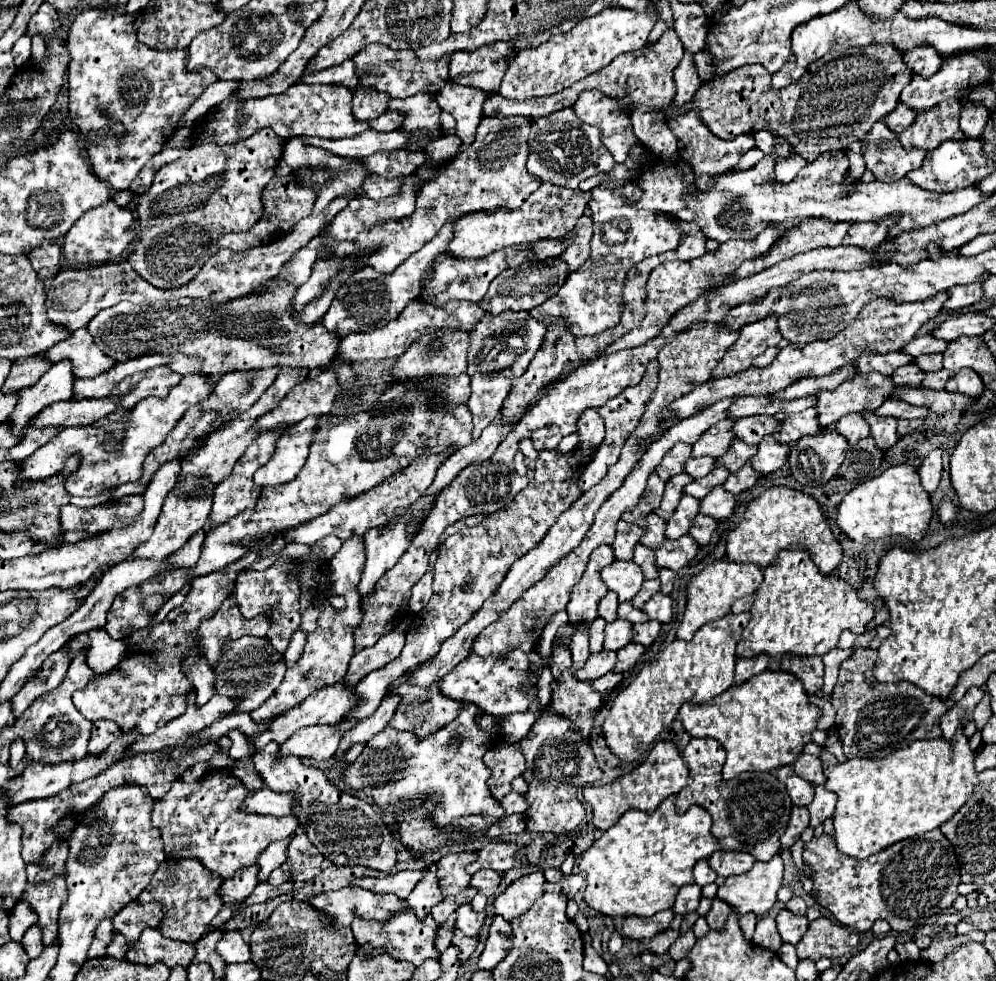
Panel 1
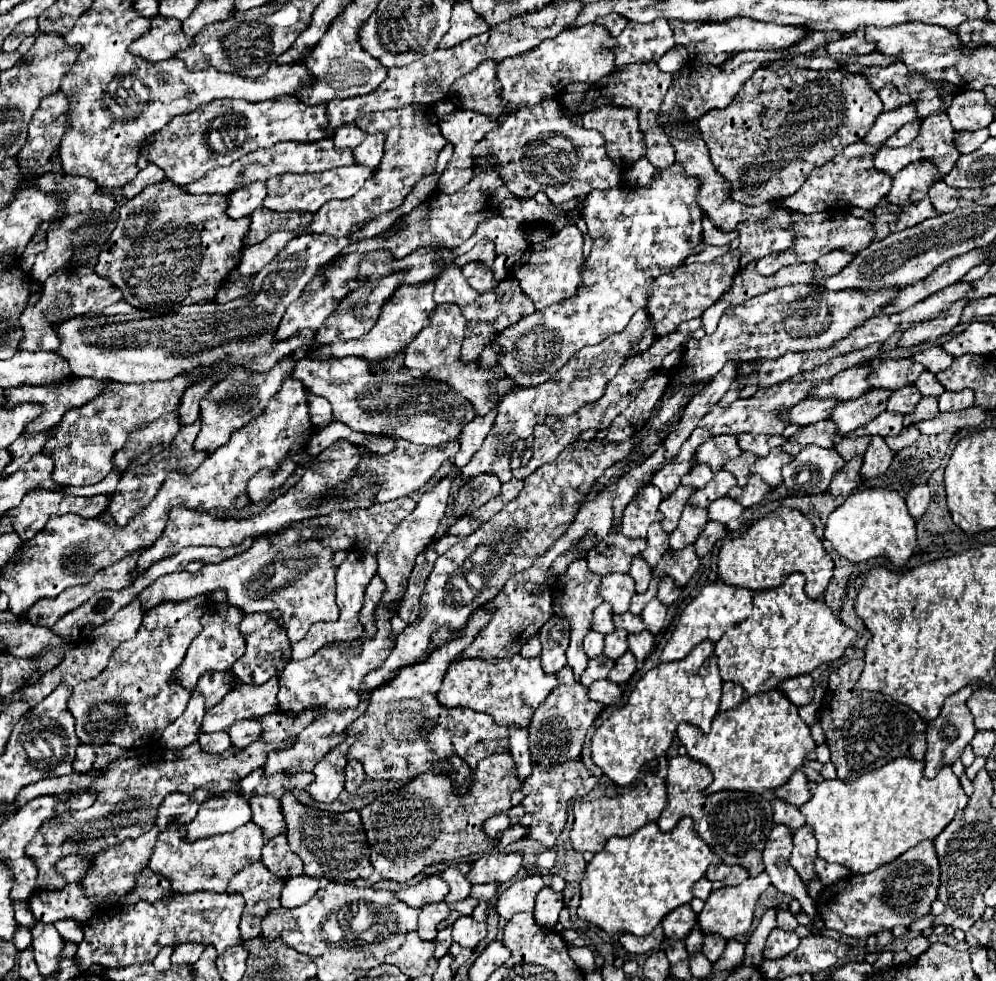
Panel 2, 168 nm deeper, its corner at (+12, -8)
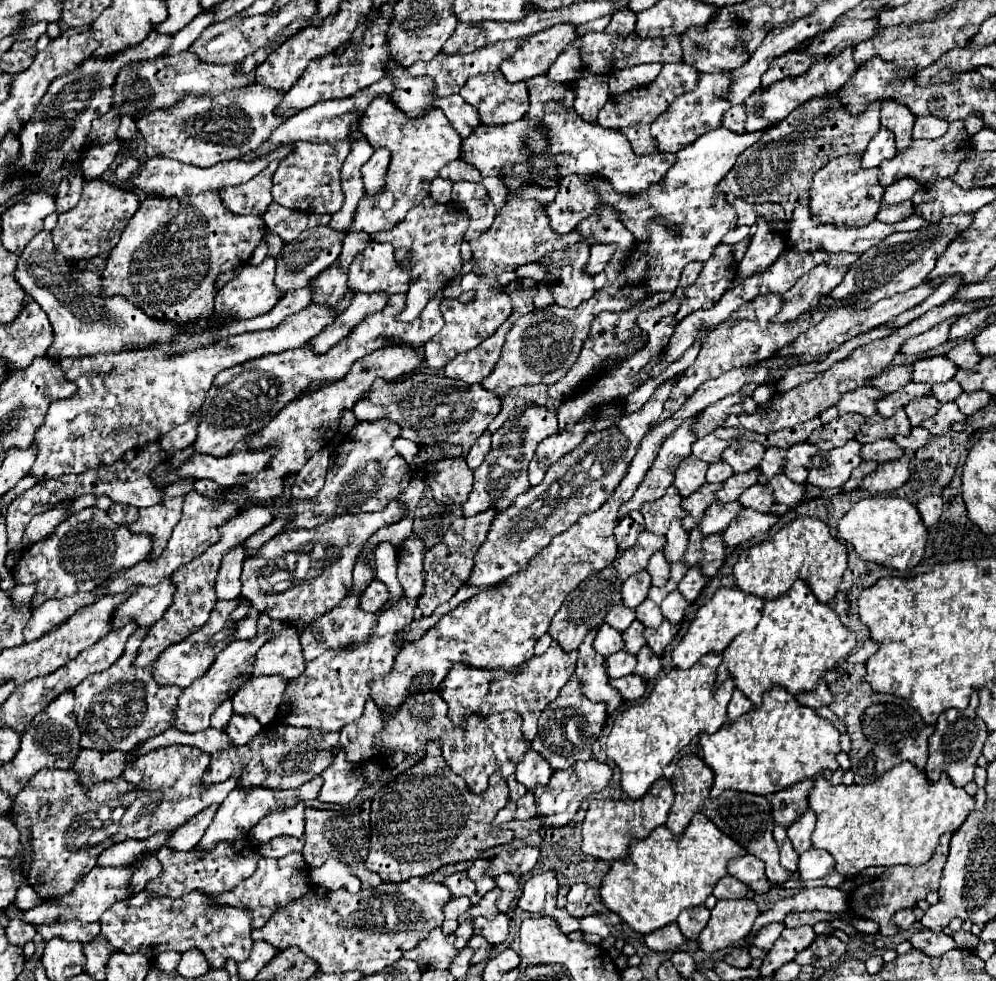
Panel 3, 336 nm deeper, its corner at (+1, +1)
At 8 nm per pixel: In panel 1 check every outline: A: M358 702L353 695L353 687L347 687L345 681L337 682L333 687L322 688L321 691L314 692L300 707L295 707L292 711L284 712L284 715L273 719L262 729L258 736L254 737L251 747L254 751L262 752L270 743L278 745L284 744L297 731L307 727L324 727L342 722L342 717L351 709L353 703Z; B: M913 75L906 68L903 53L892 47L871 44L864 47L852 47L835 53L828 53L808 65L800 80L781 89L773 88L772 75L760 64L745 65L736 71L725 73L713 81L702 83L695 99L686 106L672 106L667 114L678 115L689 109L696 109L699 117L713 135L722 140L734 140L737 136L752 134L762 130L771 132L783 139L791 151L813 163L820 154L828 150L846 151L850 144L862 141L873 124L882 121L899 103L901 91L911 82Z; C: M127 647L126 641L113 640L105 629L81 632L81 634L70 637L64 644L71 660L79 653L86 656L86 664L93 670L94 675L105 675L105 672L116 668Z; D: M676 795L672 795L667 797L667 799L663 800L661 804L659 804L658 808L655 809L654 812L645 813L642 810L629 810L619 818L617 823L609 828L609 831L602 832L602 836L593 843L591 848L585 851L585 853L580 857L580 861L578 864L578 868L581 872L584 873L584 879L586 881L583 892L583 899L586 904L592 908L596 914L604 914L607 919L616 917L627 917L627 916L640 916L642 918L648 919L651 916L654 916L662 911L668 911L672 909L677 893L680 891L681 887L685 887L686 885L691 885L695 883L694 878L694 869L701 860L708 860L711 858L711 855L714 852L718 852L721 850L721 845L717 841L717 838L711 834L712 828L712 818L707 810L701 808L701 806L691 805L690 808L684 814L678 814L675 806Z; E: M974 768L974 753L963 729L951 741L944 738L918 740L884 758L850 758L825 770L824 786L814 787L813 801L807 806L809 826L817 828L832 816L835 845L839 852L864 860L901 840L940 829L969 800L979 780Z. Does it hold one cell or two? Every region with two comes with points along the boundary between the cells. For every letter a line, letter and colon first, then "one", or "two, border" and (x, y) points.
A: one
B: one
C: one
D: one
E: two, border (823, 786), (836, 796), (832, 815)

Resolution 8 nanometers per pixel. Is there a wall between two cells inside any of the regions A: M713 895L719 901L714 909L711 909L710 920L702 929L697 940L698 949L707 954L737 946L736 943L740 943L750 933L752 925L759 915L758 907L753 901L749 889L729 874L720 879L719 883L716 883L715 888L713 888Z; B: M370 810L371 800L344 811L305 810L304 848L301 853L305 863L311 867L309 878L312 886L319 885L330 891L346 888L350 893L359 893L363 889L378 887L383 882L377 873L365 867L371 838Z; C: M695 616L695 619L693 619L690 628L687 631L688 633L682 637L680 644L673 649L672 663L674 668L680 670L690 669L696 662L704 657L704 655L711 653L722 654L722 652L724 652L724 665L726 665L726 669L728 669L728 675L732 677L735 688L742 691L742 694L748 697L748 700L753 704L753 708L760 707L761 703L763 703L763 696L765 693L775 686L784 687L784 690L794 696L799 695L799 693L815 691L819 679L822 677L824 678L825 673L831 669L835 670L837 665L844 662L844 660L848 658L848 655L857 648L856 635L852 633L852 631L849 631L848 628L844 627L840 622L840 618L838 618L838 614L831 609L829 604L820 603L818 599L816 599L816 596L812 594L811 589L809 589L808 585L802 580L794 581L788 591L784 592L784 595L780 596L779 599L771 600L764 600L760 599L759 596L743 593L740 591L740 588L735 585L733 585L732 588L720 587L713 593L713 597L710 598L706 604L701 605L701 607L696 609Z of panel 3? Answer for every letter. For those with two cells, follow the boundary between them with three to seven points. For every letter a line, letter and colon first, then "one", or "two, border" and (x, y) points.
A: two, border (751, 897), (739, 899), (721, 898), (719, 900)
B: two, border (311, 868), (319, 866), (328, 858), (339, 858), (359, 880), (361, 889)
C: two, border (765, 600), (762, 614), (754, 628), (749, 631), (740, 632), (723, 651)

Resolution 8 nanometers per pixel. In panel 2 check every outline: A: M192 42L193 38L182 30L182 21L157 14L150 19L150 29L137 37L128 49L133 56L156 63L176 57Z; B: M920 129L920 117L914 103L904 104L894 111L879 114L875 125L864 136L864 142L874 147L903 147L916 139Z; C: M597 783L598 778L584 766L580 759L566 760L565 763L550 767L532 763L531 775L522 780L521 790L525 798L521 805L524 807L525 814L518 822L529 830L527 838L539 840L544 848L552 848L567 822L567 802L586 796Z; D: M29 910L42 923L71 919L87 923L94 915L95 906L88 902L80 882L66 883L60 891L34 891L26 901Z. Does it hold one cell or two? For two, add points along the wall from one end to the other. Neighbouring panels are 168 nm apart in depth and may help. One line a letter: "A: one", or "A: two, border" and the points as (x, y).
A: one
B: two, border (919, 120), (912, 119), (901, 125), (884, 144)
C: one
D: one

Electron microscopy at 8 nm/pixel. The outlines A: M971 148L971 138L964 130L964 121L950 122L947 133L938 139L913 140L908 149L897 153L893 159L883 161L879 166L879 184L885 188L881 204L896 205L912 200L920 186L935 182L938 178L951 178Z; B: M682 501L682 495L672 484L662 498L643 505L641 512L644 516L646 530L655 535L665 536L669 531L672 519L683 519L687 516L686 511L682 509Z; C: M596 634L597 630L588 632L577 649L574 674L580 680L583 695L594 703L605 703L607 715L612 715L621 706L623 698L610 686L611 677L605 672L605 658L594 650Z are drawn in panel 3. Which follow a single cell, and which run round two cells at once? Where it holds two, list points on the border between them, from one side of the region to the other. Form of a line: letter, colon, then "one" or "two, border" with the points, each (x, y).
A: two, border (921, 185), (914, 178), (904, 177), (885, 188)
B: one
C: one

